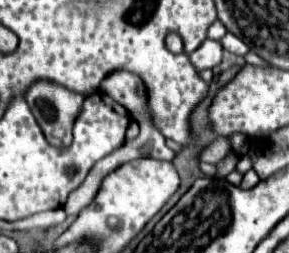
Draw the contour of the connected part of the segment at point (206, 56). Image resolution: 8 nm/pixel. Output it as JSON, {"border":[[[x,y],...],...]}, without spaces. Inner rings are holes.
{"border":[[[205,40],[189,58],[191,58],[193,66],[199,70],[213,68],[223,60],[223,46],[215,40]]]}

